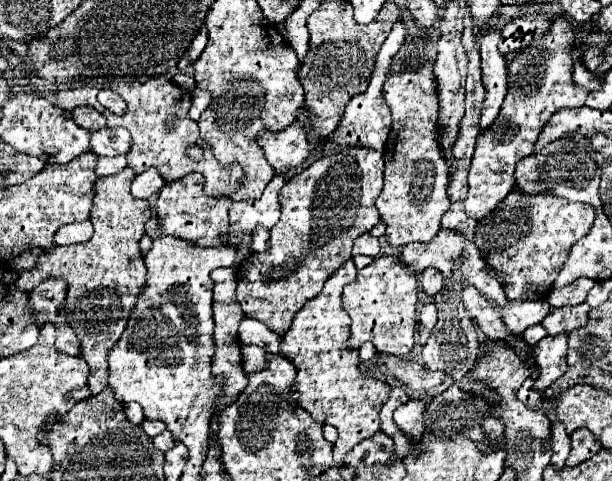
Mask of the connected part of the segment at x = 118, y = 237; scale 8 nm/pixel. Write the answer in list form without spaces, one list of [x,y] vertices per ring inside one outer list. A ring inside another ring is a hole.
[[[124,167],[116,175],[108,175],[96,181],[94,203],[90,221],[94,225],[94,235],[86,243],[54,247],[48,253],[40,255],[36,269],[24,271],[16,279],[16,287],[20,291],[32,291],[44,277],[60,277],[68,285],[66,295],[66,317],[68,325],[74,329],[80,339],[82,359],[90,367],[88,389],[92,395],[98,395],[108,387],[108,351],[124,333],[124,325],[136,305],[136,297],[144,291],[146,281],[146,265],[144,255],[138,247],[144,225],[152,217],[152,209],[148,201],[134,199],[130,195],[130,185],[136,179],[136,173],[130,167]]]

